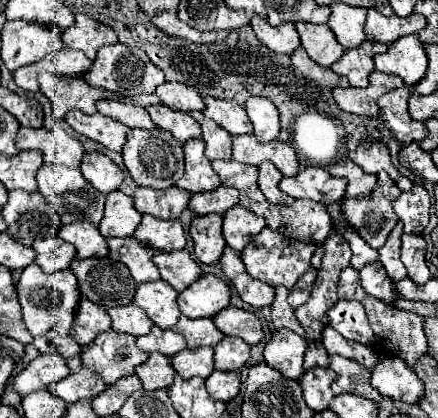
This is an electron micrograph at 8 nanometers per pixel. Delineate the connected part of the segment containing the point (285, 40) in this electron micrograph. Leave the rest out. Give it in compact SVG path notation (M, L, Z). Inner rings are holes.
M253 16L251 18L251 28L257 34L257 38L273 52L283 52L283 54L291 54L293 50L297 50L301 46L299 42L299 34L295 30L295 24L287 22L287 24L279 24L279 26L271 26L265 18L261 16Z

